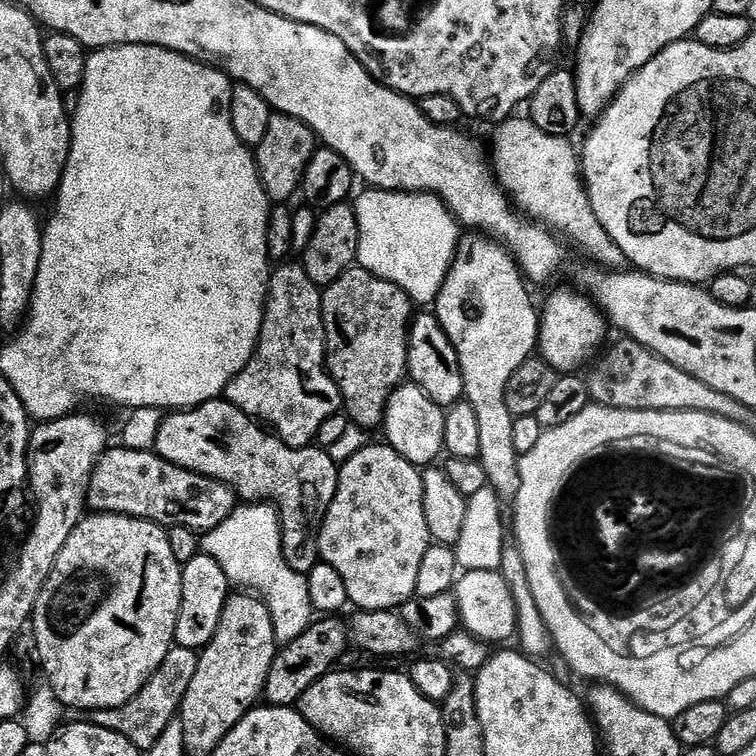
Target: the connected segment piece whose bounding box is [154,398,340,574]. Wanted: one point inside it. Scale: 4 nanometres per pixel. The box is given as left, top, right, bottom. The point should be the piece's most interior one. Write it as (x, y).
(215, 439)

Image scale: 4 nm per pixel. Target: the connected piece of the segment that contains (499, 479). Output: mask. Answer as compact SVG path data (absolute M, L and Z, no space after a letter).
M465 239L459 245L448 277L435 298L434 315L458 354L466 402L478 414L479 464L485 468L488 483L497 497L514 498L519 488L521 453L515 440L516 420L506 410L506 386L514 370L529 359L530 352L524 349L523 330L512 328L508 332L508 324L523 322L520 312L531 310L532 296L511 252L491 239L479 239Z

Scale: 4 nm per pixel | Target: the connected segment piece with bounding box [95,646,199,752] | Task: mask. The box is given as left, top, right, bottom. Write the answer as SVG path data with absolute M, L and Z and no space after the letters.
M179 646L170 648L166 658L145 681L135 699L124 704L121 708L95 712L97 716L108 716L108 720L104 720L103 728L123 734L141 752L152 749L166 726L177 717L181 700L185 696L186 690L189 689L190 682L194 680L198 660L199 653L195 649Z

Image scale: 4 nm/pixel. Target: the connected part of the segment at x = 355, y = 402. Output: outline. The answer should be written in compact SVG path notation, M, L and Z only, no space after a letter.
M359 266L323 289L322 298L328 372L339 388L341 405L350 416L349 421L362 429L372 430L383 423L386 376L392 372L388 358L402 362L408 357L413 301L400 287L373 278Z

